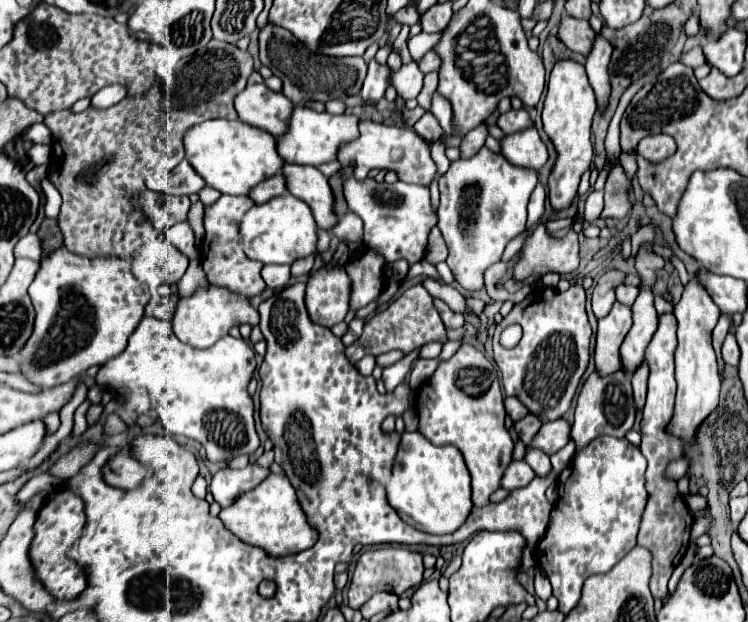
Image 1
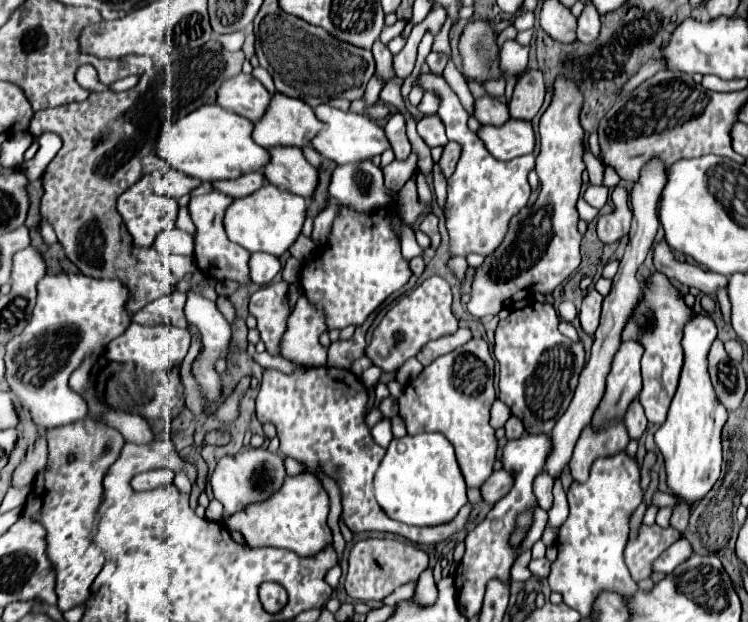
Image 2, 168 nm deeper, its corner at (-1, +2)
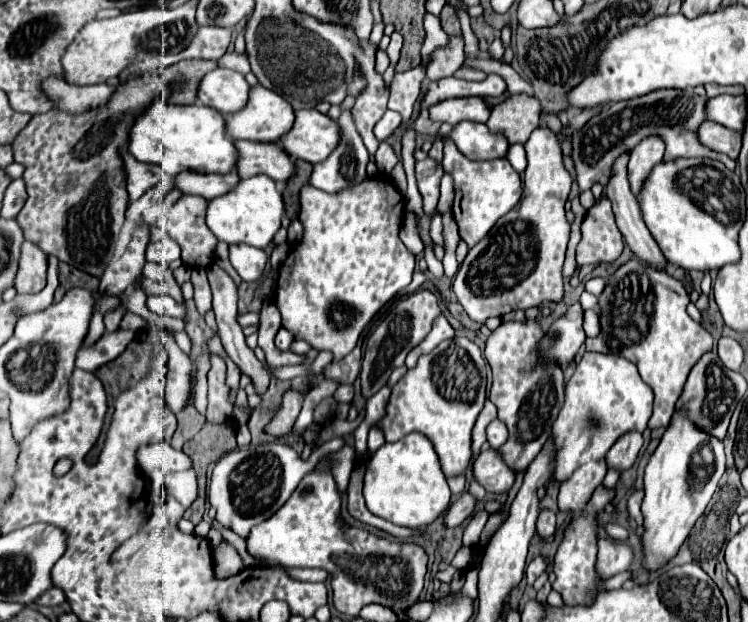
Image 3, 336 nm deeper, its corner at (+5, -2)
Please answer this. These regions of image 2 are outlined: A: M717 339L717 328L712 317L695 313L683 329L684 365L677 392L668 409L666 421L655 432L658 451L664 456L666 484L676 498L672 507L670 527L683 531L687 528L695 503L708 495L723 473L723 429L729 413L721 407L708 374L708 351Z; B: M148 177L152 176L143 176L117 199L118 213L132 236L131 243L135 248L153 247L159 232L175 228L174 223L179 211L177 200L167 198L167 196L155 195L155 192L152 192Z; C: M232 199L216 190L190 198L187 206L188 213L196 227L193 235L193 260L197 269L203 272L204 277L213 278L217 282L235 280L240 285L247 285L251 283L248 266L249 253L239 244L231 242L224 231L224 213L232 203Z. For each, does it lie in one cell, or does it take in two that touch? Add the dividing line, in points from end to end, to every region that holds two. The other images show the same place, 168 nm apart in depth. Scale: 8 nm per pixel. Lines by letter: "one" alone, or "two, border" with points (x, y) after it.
A: one
B: one
C: one

